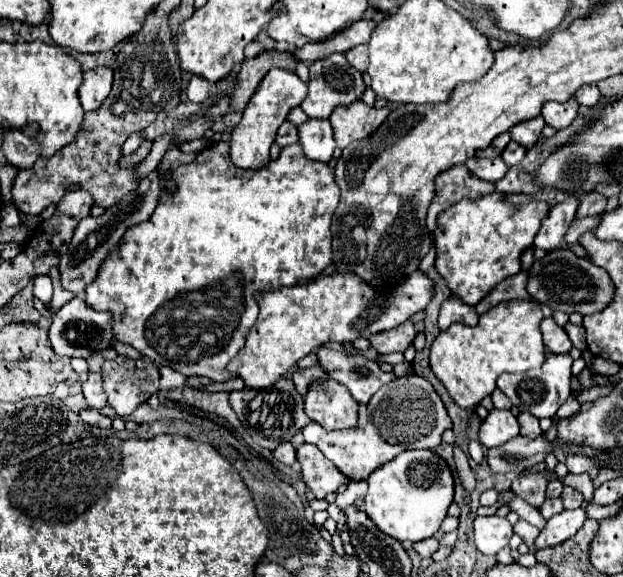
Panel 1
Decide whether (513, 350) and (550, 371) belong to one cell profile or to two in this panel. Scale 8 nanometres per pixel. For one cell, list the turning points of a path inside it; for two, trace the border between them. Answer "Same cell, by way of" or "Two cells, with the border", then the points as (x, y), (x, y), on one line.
Two cells, with the border (496, 387), (500, 375), (504, 373), (523, 373), (524, 371), (541, 367), (544, 364), (545, 358)

